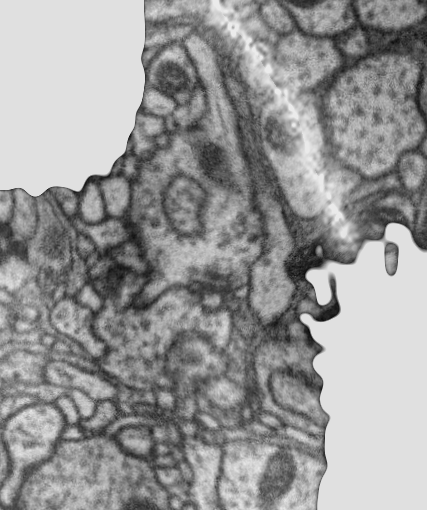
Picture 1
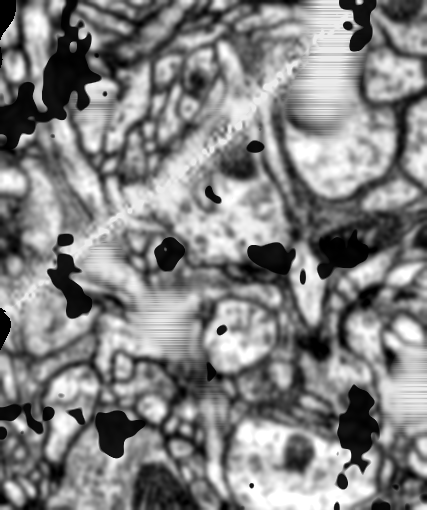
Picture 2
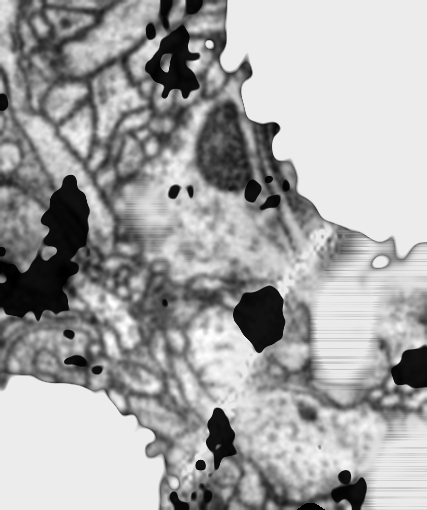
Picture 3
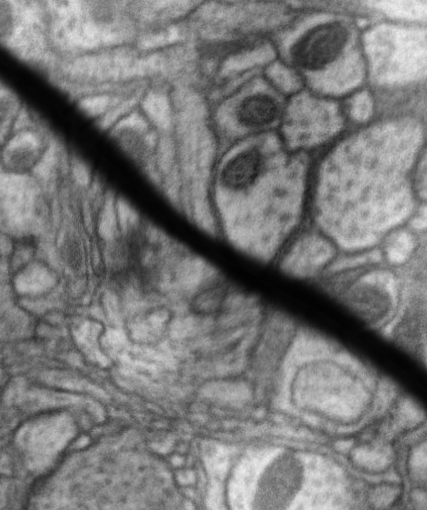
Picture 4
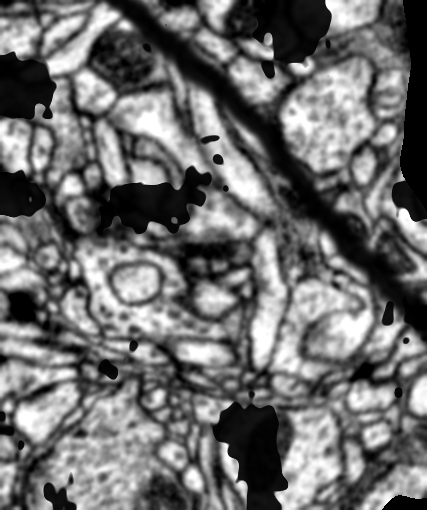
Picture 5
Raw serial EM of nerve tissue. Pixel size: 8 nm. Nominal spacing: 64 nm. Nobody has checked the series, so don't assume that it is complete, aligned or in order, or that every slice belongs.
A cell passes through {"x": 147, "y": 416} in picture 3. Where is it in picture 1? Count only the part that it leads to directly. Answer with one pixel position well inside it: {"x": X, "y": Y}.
{"x": 105, "y": 414}

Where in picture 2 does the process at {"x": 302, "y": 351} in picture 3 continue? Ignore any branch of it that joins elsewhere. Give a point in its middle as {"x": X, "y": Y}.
{"x": 284, "y": 378}

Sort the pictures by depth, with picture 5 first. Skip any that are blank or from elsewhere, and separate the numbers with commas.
5, 4, 1, 2, 3

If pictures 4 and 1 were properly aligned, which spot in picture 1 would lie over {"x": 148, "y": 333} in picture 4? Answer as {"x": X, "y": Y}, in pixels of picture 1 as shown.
{"x": 143, "y": 308}

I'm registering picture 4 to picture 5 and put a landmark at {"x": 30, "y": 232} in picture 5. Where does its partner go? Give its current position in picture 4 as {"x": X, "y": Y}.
{"x": 69, "y": 257}

